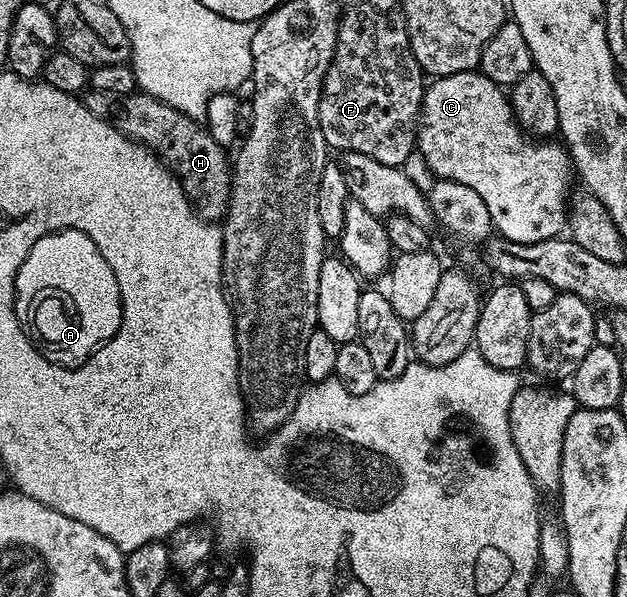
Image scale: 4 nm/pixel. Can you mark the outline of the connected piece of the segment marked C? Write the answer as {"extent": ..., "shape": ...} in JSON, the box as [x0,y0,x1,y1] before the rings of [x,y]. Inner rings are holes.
{"extent":[416,70,575,244],"shape":[[[477,70],[434,77],[426,85],[416,149],[438,179],[455,180],[479,192],[483,204],[487,204],[487,212],[493,214],[493,229],[500,237],[519,244],[531,244],[558,237],[566,229],[567,199],[571,194],[569,181],[574,181],[575,171],[568,149],[560,141],[553,141],[557,140],[530,141],[513,113],[510,95],[495,84],[495,80]]]}

